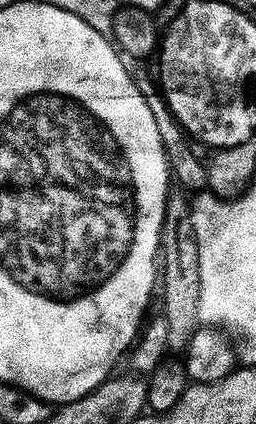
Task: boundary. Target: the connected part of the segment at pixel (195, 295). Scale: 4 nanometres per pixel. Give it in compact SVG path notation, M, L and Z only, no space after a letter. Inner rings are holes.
M181 187L174 188L169 195L169 206L165 212L165 229L161 232L161 256L159 258L159 293L165 296L165 313L163 319L169 328L167 343L169 353L173 355L184 355L191 347L191 339L195 339L197 330L202 324L199 315L199 249L197 247L197 236L193 226L193 207L190 198L185 198L186 190Z

